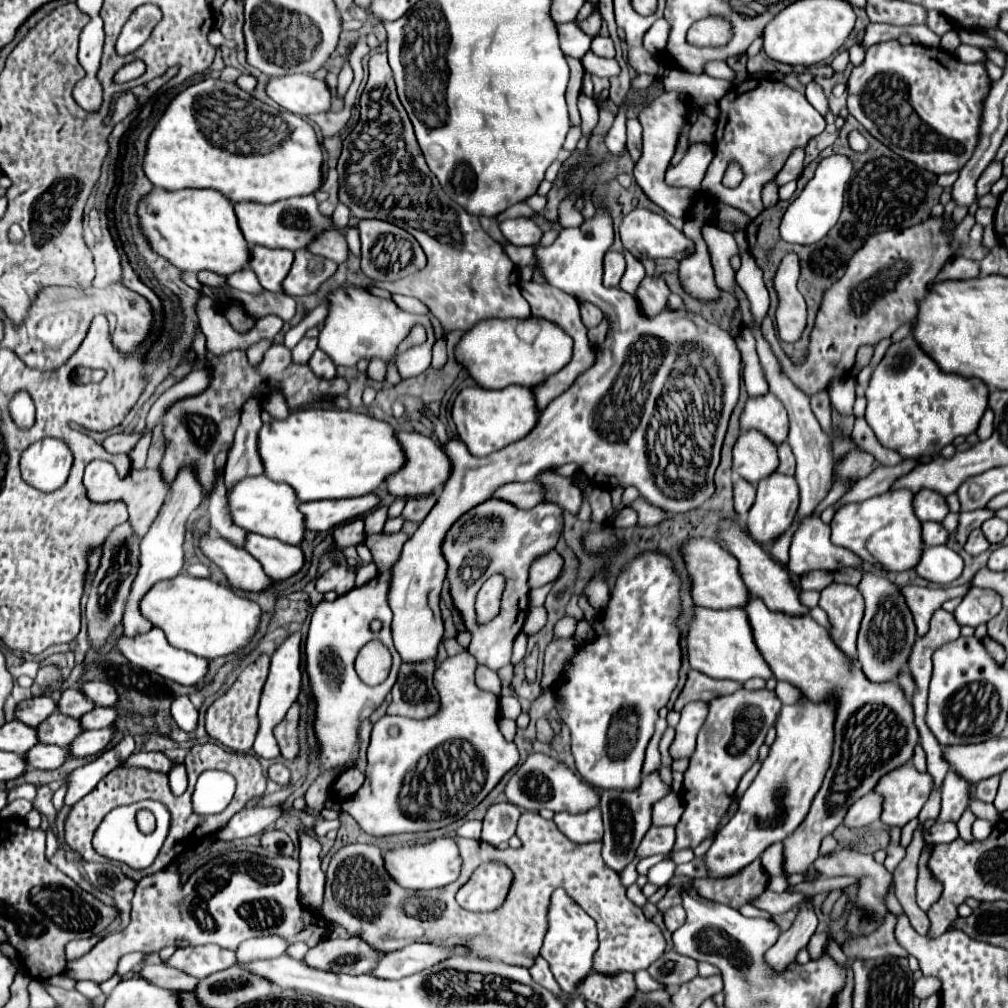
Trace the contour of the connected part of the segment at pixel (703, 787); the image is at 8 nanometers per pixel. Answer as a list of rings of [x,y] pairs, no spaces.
[[[739,688],[733,694],[713,698],[709,702],[709,716],[699,730],[697,750],[689,760],[683,782],[685,812],[677,824],[677,842],[673,850],[695,848],[705,838],[715,834],[721,816],[733,802],[733,794],[741,776],[755,764],[759,746],[765,740],[767,730],[775,724],[781,702],[773,690],[747,690]]]

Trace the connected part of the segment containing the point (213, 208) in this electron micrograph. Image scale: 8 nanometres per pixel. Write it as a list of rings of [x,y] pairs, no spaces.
[[[153,188],[137,204],[139,228],[151,250],[183,272],[211,270],[227,276],[243,270],[249,262],[249,244],[245,242],[233,204],[217,190],[163,190]]]

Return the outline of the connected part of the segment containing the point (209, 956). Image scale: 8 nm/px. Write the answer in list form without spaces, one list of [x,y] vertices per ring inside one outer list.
[[[215,944],[177,948],[177,952],[165,964],[199,980],[199,978],[205,978],[207,974],[233,966],[235,952],[219,948]]]

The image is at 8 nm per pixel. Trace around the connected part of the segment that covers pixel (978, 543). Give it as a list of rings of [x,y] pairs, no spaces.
[[[977,528],[977,530],[973,530],[969,534],[969,538],[967,538],[967,542],[965,542],[963,548],[965,548],[967,554],[977,556],[977,554],[981,554],[981,552],[985,552],[989,548],[989,542],[983,538],[983,532]]]

